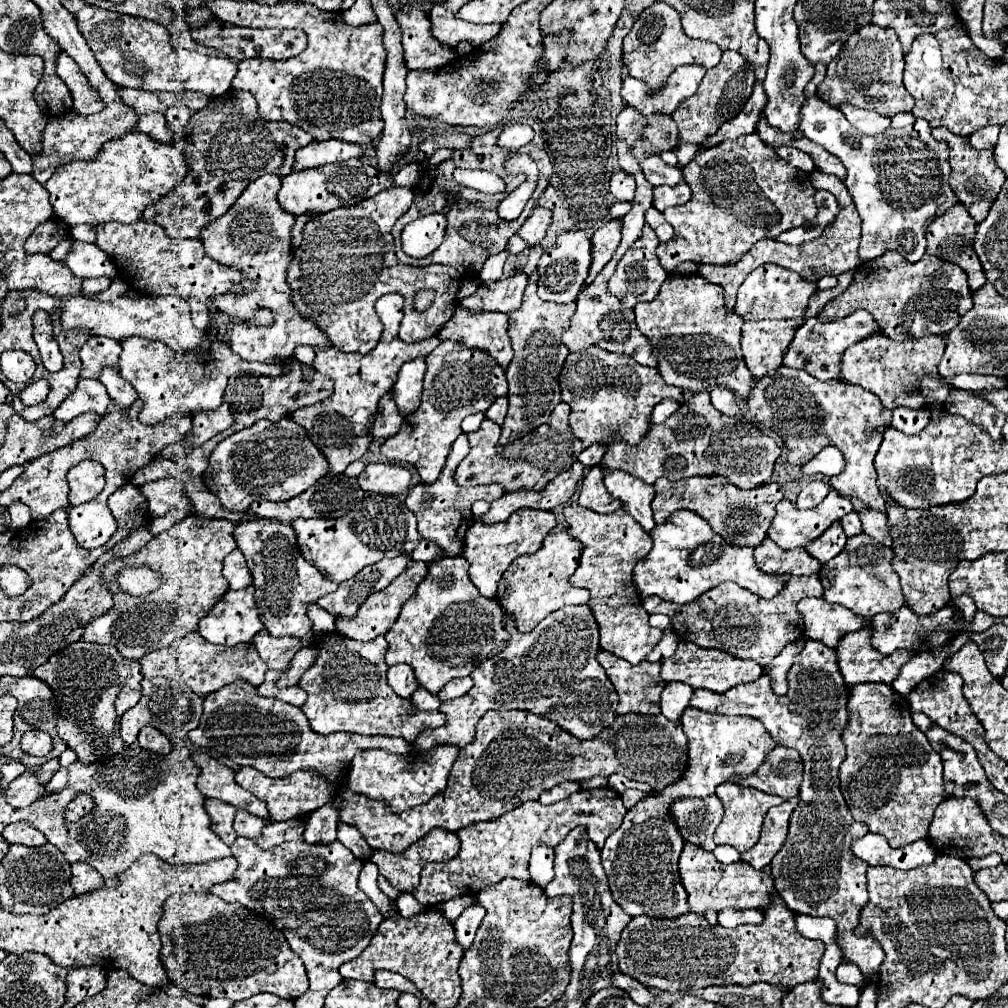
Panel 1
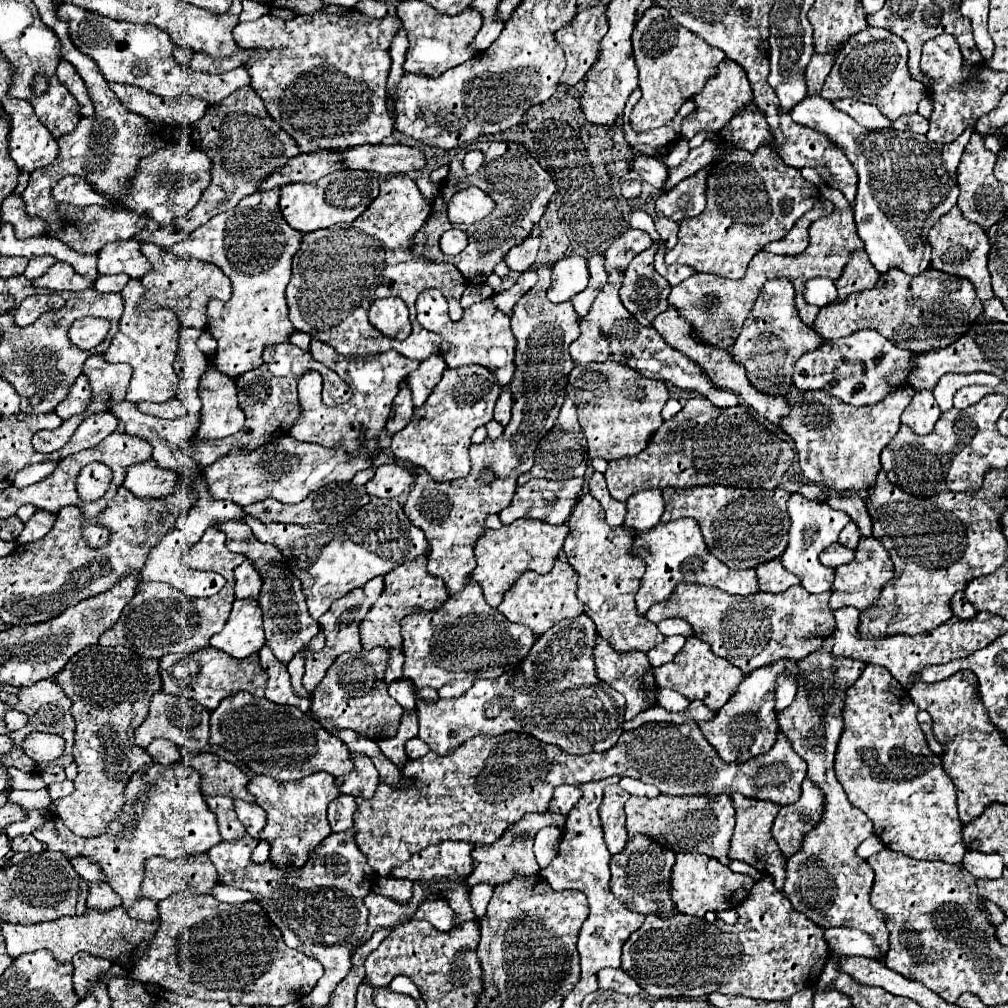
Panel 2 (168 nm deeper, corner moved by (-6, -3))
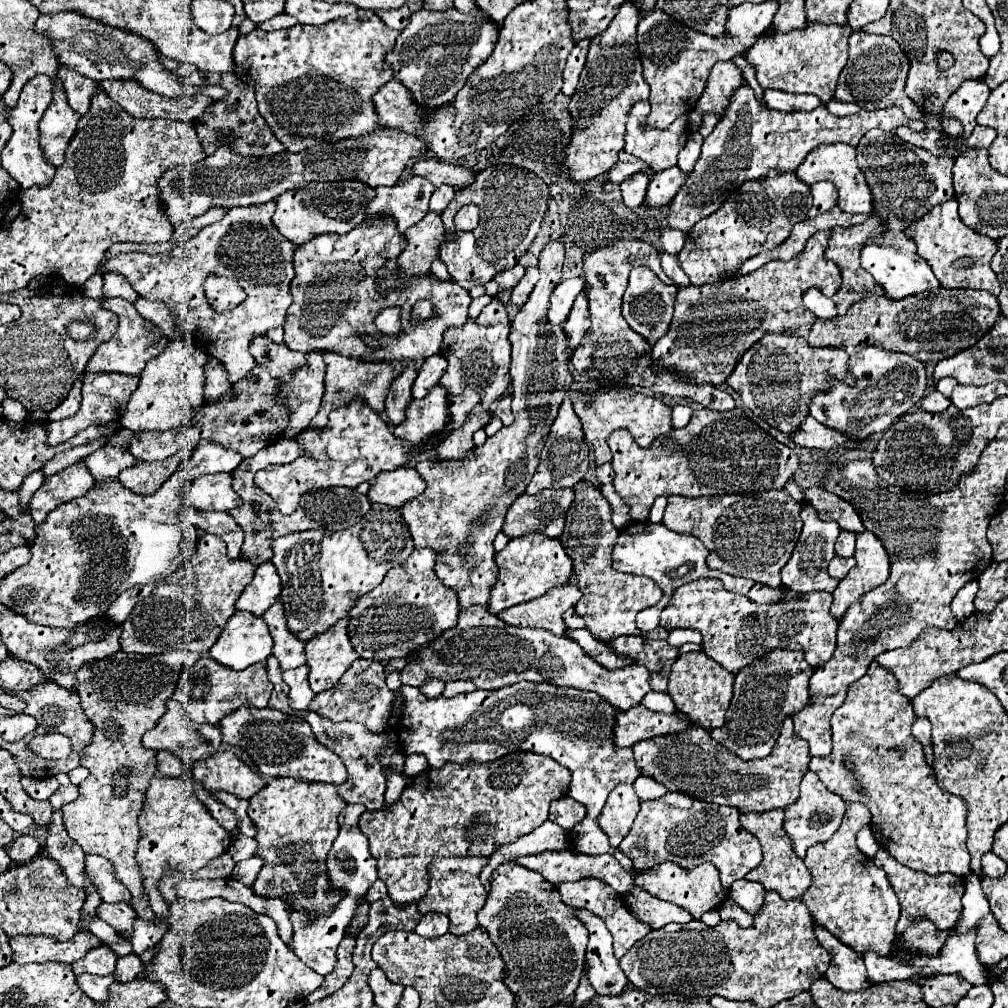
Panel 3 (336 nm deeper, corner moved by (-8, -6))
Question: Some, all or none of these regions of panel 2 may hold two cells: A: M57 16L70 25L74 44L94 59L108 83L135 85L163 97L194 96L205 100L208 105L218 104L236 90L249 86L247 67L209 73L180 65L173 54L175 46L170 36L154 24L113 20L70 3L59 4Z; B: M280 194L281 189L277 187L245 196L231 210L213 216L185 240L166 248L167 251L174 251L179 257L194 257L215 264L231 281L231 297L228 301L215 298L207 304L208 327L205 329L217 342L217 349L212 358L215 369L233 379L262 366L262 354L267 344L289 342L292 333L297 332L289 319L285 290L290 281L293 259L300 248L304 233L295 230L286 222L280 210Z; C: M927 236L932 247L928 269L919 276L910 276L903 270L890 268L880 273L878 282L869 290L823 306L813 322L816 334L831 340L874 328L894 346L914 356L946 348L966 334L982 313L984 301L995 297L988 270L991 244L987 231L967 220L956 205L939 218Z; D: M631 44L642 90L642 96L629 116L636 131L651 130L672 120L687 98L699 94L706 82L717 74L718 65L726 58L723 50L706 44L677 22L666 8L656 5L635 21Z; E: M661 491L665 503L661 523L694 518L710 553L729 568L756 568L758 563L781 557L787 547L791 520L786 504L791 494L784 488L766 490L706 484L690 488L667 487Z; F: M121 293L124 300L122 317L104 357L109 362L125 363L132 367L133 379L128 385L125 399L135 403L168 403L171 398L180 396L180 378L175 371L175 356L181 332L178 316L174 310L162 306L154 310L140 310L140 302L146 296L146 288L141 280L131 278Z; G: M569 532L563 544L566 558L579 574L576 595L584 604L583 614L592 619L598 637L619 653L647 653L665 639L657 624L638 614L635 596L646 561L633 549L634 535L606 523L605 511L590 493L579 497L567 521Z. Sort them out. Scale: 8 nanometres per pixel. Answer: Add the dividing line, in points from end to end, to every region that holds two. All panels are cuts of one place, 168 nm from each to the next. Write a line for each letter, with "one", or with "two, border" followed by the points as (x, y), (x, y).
A: one
B: one
C: two, border (930, 267), (965, 277), (973, 285), (975, 294), (982, 303)
D: one
E: one
F: one
G: one

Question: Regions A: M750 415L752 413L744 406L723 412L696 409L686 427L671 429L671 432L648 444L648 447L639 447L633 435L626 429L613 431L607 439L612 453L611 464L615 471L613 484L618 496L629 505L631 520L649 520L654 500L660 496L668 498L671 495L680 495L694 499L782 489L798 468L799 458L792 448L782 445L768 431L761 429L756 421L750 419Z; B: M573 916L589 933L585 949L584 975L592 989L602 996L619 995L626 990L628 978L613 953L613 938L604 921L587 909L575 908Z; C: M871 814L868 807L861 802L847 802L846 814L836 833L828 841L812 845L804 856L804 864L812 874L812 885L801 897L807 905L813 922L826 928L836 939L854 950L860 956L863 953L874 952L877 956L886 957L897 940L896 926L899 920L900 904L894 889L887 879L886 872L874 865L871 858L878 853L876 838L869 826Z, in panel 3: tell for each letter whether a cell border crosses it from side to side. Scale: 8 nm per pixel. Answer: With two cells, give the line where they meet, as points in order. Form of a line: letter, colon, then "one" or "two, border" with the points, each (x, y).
A: one
B: one
C: two, border (868, 825), (863, 825), (855, 833), (855, 843), (870, 858)

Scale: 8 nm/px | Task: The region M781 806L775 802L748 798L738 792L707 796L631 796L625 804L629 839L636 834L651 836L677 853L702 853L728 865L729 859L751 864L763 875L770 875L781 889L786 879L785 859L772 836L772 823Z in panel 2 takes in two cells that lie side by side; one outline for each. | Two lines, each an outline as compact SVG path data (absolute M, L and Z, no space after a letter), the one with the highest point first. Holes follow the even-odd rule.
M738 792L729 794L735 808L735 828L728 851L729 859L738 859L751 864L763 875L770 875L776 887L781 889L786 879L785 859L772 836L772 823L781 806L775 802L748 798Z
M728 794L707 796L631 796L625 804L629 839L636 834L651 836L677 853L702 853L729 864L728 851L735 828L735 808Z

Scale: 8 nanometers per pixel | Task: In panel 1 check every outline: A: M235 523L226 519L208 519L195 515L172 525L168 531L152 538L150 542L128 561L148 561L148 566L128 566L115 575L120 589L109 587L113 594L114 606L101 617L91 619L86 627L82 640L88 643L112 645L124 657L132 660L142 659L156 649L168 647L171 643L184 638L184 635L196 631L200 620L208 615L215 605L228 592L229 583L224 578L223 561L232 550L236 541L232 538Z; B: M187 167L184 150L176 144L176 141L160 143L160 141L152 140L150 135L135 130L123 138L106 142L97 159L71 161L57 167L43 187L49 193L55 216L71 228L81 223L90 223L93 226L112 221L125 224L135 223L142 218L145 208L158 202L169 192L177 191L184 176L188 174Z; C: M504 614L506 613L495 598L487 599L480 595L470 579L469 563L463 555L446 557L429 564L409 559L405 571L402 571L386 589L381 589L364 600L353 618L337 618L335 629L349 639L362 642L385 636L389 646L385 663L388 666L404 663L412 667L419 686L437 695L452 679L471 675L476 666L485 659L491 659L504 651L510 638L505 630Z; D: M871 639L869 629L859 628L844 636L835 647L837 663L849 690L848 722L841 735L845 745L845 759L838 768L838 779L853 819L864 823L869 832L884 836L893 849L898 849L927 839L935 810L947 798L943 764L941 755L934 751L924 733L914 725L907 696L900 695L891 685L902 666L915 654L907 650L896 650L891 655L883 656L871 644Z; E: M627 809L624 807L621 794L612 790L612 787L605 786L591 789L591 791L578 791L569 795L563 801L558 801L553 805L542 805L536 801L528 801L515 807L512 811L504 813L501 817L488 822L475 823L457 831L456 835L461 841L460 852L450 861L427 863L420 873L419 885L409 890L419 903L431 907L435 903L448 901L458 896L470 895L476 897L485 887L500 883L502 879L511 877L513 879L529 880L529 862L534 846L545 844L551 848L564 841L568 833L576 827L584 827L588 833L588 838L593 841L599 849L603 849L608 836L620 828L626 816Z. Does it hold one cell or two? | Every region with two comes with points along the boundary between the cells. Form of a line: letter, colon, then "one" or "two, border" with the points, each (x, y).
A: two, border (146, 566), (160, 576), (158, 586), (139, 595), (132, 595), (120, 588)
B: one
C: two, border (428, 564), (426, 576), (403, 603), (397, 617), (385, 635)
D: two, border (890, 684), (878, 681), (863, 681), (852, 685), (848, 689)
E: one

